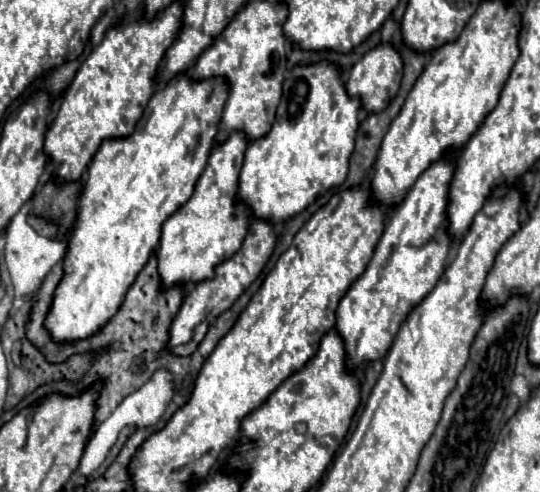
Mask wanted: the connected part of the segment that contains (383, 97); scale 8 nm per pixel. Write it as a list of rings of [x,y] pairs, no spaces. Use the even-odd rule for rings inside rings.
[[[378,44],[376,48],[372,48],[370,52],[366,52],[350,70],[348,80],[346,80],[346,90],[350,96],[360,96],[362,98],[362,106],[368,112],[382,112],[388,102],[396,96],[398,88],[400,88],[400,80],[402,80],[402,70],[404,70],[404,62],[400,52],[394,48],[394,44]]]

